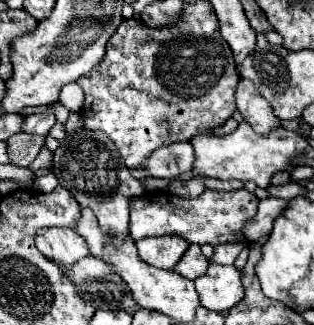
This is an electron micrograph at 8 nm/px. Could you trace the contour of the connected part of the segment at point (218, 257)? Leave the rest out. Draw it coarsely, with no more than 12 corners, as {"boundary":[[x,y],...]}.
{"boundary":[[235,243],[215,247],[209,263],[233,265],[237,259]]}

